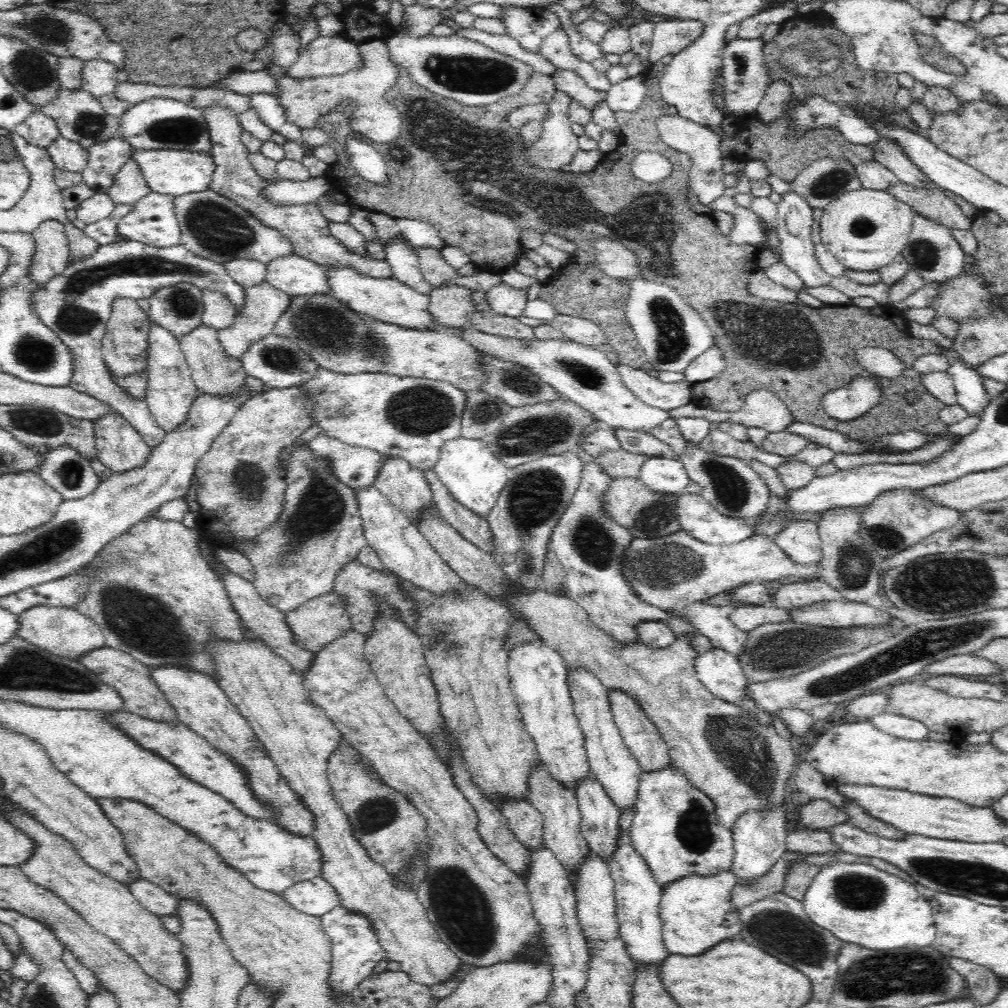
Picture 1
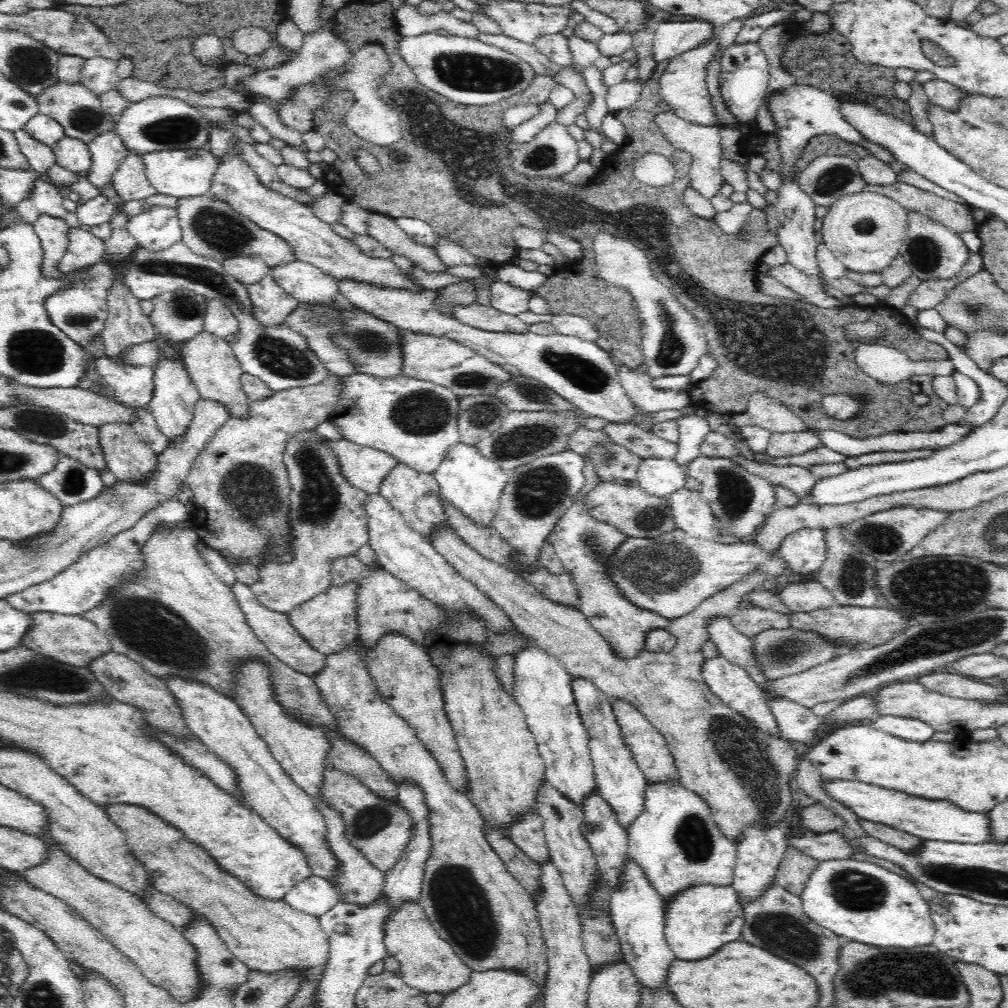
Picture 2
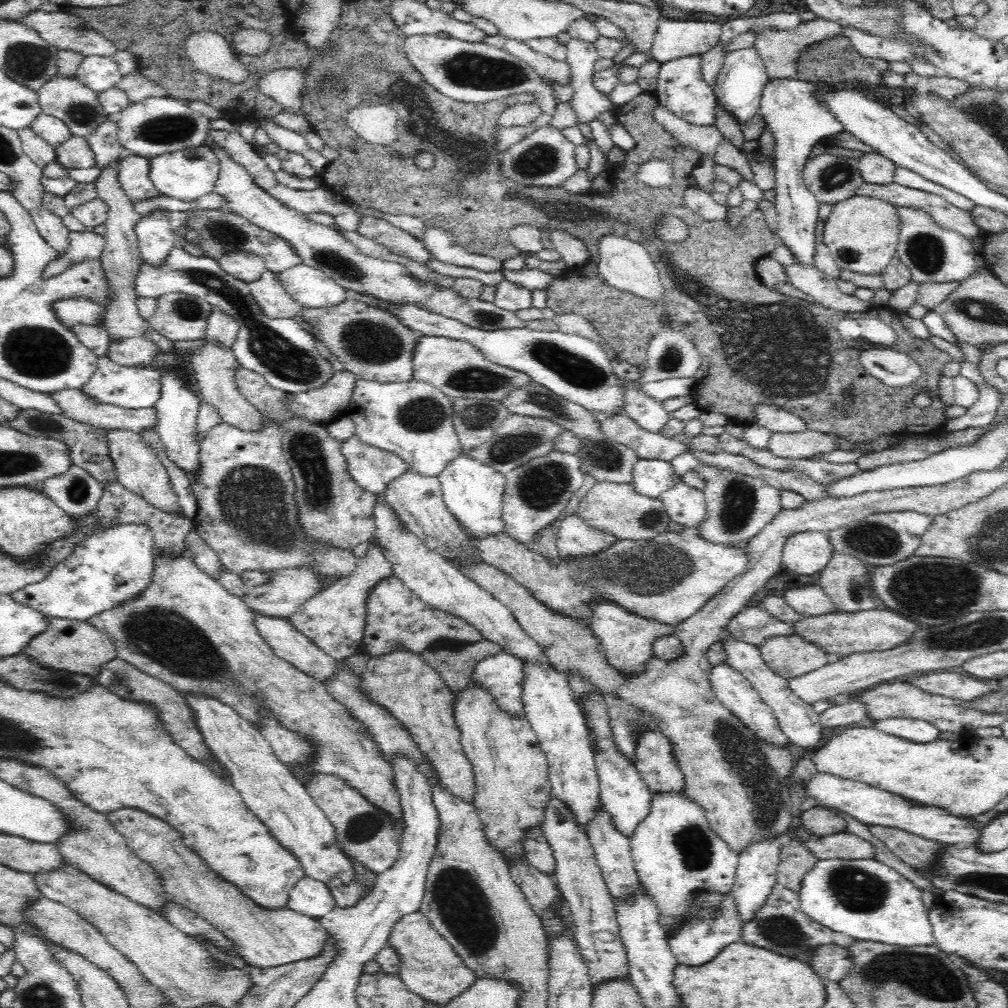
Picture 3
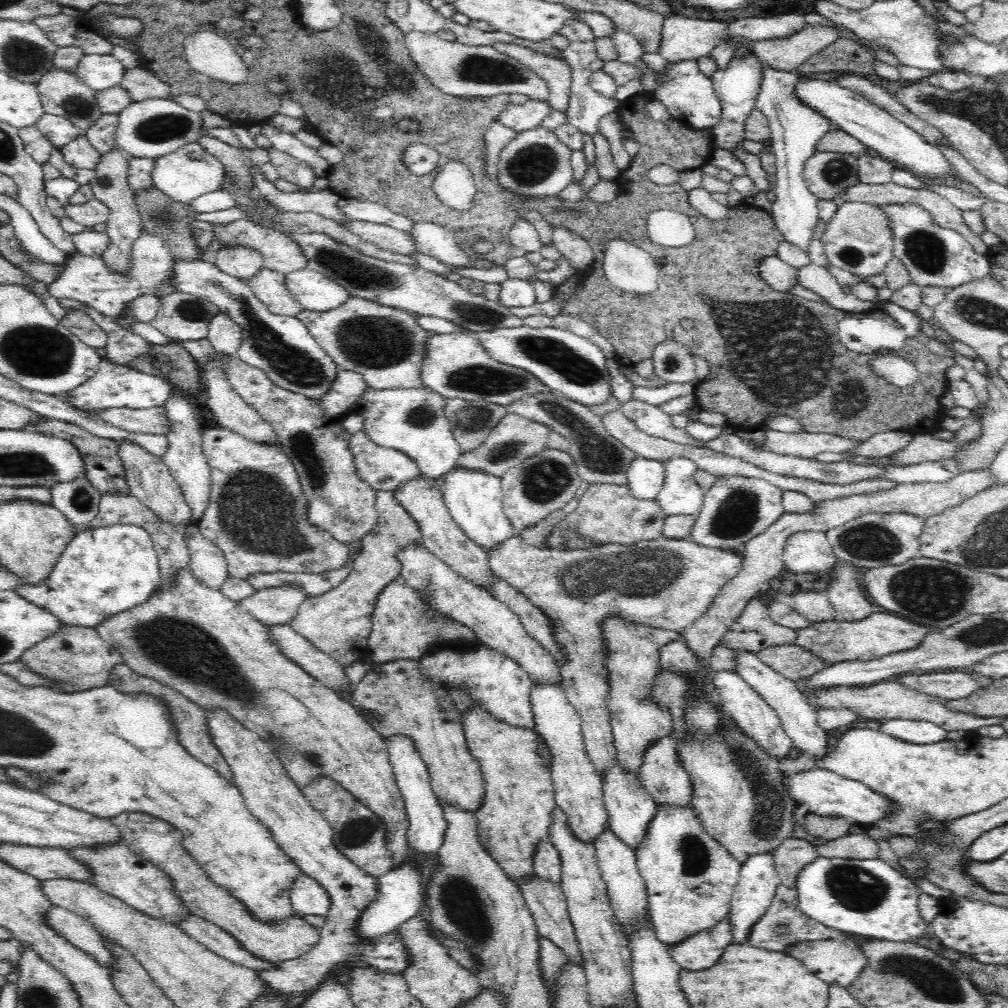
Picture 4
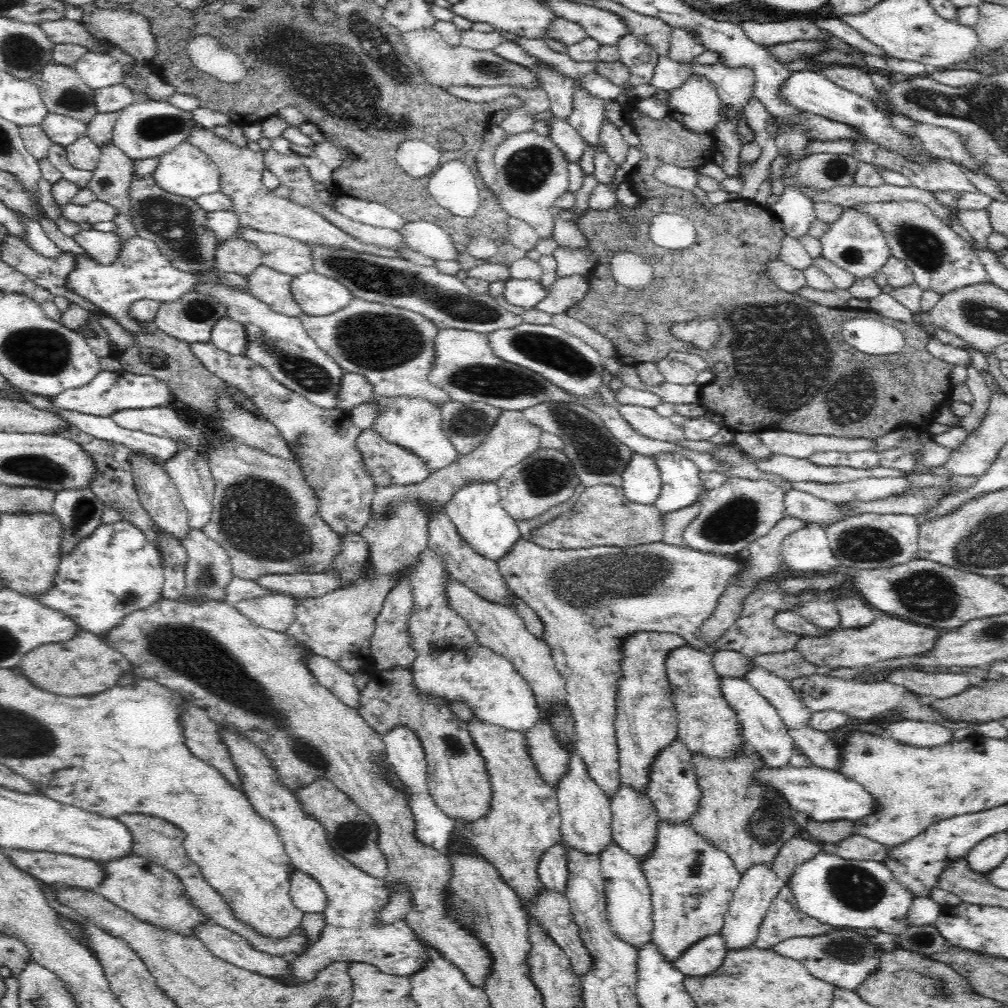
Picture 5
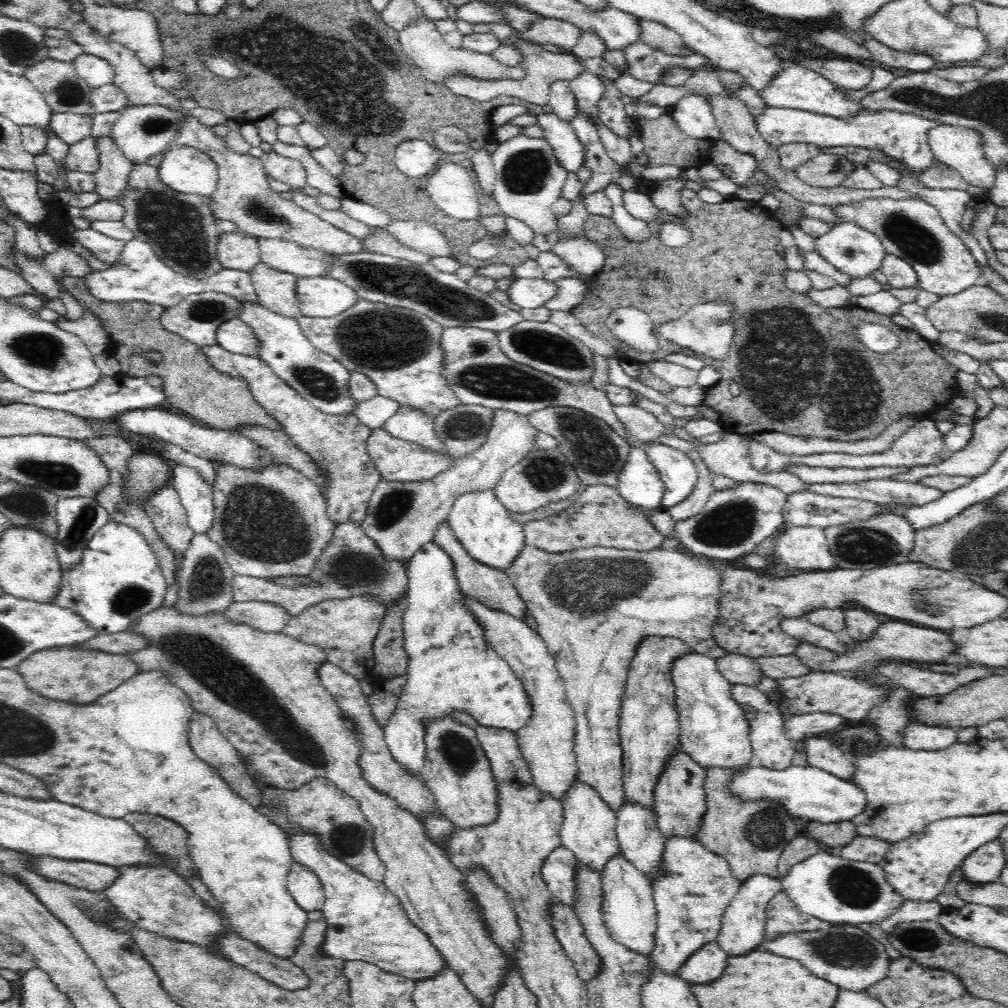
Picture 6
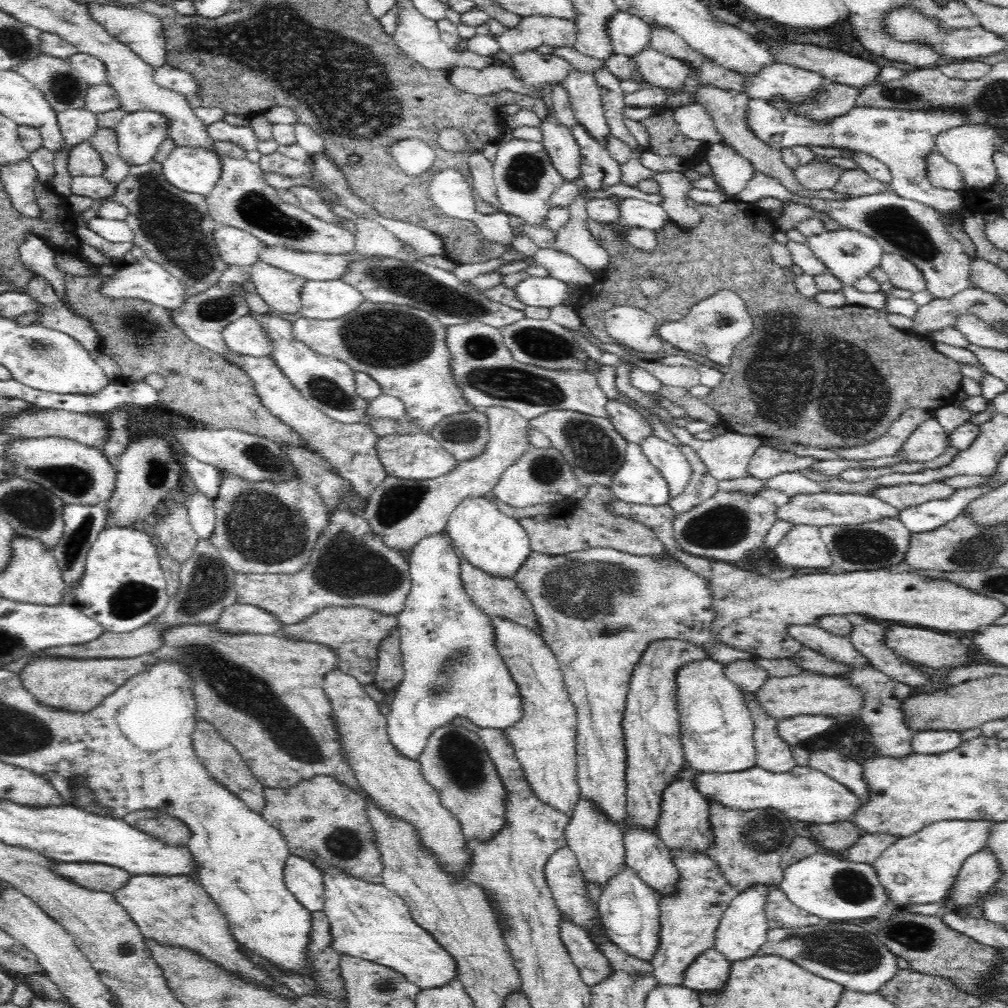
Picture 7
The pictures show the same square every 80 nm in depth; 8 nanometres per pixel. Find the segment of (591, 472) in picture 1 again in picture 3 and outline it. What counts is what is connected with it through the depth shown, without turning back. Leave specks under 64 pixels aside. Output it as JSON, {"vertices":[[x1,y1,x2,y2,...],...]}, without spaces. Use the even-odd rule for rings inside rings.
{"vertices":[[574,513,560,522,555,543,561,558,584,558,608,550,616,541,616,536,587,526],[612,600,594,602,589,608,591,608,589,624,591,624,594,634,600,639,600,651,606,653,606,659,612,667,620,669,628,675,639,673,645,669,643,664,655,656,652,644,659,639,659,636,673,634,672,625,630,612]]}

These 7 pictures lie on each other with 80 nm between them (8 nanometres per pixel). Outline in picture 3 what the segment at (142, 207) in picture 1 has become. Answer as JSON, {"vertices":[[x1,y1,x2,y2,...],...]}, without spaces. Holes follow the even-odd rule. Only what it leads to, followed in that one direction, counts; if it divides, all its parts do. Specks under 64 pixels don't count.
{"vertices":[[164,211,163,213,148,213,134,227,140,247,141,262,150,265,161,265,166,262,176,239,176,230,185,224,185,220,193,217,190,211]]}

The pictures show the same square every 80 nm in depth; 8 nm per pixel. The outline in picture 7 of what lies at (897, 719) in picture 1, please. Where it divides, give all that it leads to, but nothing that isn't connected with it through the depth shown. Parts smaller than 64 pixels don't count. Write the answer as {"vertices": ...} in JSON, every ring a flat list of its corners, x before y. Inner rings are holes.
{"vertices":[[922,730,912,736,913,752,920,754,940,754,956,748,963,740,958,731]]}

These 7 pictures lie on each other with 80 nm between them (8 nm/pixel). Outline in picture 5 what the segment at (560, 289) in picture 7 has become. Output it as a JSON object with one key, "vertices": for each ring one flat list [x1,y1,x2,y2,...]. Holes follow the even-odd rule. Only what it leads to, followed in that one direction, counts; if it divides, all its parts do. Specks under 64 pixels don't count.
{"vertices":[[508,279,505,282,503,297,510,303,522,308,534,309,544,300,550,289,544,288,537,280]]}

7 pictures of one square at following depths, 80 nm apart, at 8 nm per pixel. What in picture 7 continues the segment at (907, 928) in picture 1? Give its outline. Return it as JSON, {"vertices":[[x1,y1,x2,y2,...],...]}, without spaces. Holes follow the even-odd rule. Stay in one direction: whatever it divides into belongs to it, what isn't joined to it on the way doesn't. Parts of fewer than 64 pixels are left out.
{"vertices":[[820,850,812,856,804,857,804,860,788,865,788,868,783,869,783,871,783,879,780,881,778,888,784,891,784,894,802,910,820,918,828,919,830,922,852,922,852,920,876,918,890,901,890,895,888,895,884,885,880,883,874,865,868,863,852,862,848,859,841,860,840,856,831,856]]}

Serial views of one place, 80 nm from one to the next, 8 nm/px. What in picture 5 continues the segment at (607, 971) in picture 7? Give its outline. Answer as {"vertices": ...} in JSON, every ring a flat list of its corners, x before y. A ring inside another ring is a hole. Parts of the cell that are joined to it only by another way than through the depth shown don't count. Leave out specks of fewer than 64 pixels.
{"vertices":[[544,887,529,906,528,913,569,956,574,973,580,978,586,976,594,959,582,943,580,929,573,919,568,897,556,889]]}

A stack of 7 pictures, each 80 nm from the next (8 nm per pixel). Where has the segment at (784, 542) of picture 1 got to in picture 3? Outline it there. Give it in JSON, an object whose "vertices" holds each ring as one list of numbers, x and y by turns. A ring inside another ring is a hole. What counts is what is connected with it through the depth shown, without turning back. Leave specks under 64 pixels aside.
{"vertices":[[798,532,788,538,783,548,783,566,796,574,814,574,828,564,833,553,825,532]]}

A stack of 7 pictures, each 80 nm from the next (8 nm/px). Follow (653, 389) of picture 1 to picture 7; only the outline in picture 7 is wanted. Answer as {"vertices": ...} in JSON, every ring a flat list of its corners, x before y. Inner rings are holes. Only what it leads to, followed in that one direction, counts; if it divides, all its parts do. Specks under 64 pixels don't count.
{"vertices":[[608,400,606,411,616,431,629,443,638,444,654,434,652,423,640,411,622,401]]}

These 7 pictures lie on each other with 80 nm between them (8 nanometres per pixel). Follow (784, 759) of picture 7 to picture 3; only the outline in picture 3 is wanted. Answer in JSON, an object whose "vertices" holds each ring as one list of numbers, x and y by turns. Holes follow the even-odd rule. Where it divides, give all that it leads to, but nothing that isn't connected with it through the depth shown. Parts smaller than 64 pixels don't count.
{"vertices":[[727,662,720,663,712,665,708,678,720,702,726,708,730,709,732,714,738,717,758,738,772,745,778,745,778,747,792,747,790,746,790,740,782,733,777,716,764,700,762,700,760,693,754,689,742,672,737,671,736,668,732,667,732,665,729,665]]}

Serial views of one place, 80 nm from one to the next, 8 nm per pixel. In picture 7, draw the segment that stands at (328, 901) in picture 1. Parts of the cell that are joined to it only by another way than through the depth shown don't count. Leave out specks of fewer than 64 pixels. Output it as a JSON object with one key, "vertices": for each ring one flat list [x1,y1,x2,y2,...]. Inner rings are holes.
{"vertices":[[296,855,288,856,284,868,285,883,298,902,310,912,323,910,325,888,320,869,308,860]]}

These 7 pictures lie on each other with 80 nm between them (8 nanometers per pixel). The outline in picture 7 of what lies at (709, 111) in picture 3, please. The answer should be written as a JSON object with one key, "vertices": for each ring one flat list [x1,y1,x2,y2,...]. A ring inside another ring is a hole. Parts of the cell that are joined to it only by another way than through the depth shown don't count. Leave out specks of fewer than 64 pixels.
{"vertices":[[694,100,691,103,678,106,673,112,680,133,688,138,704,141,708,145,723,141,723,136,717,130,711,115,704,109,702,103]]}

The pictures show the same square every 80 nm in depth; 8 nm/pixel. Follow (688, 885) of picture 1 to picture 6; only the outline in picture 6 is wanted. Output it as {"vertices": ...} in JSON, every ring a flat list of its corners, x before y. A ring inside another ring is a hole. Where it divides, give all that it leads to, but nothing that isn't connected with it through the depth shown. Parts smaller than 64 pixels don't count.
{"vertices":[[717,940,704,944,704,948,696,950,687,962,680,966,678,975,690,983,704,984,716,980,726,968,728,954,720,948]]}

